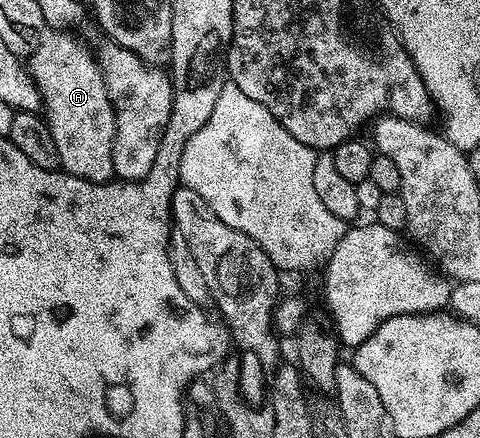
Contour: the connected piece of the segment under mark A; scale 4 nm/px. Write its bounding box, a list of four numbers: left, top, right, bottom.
[27,30,117,184]

